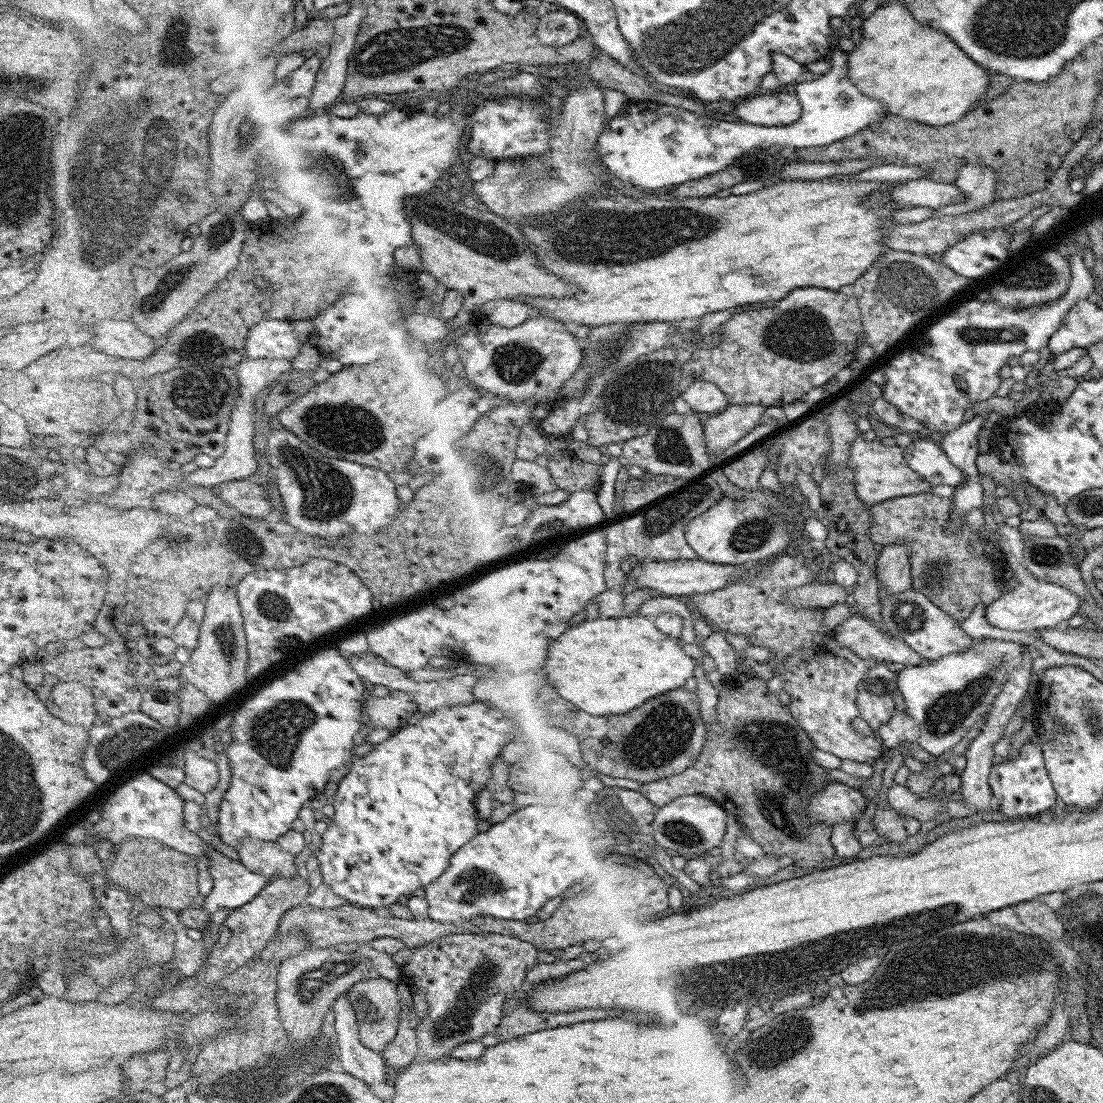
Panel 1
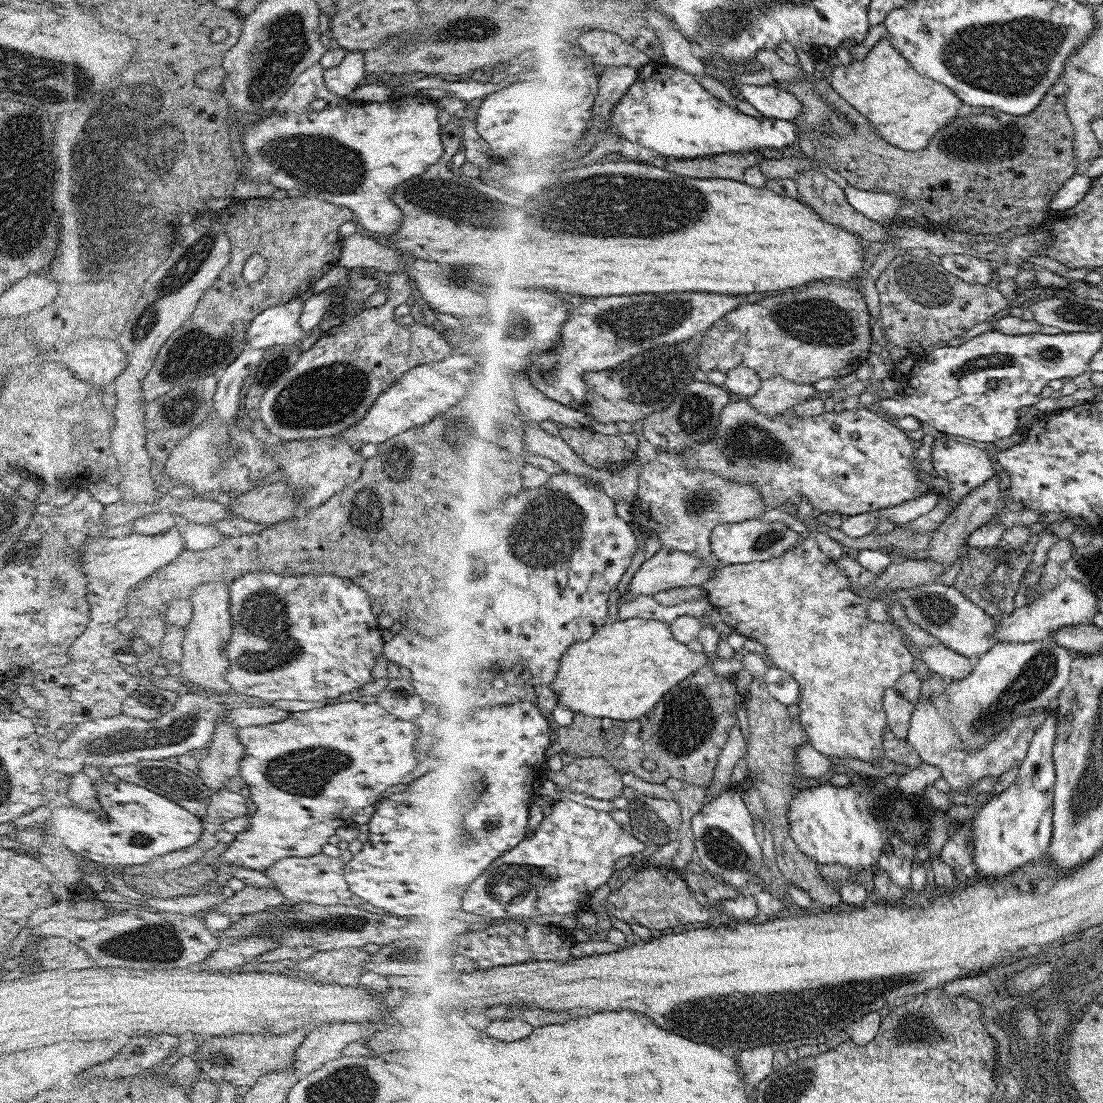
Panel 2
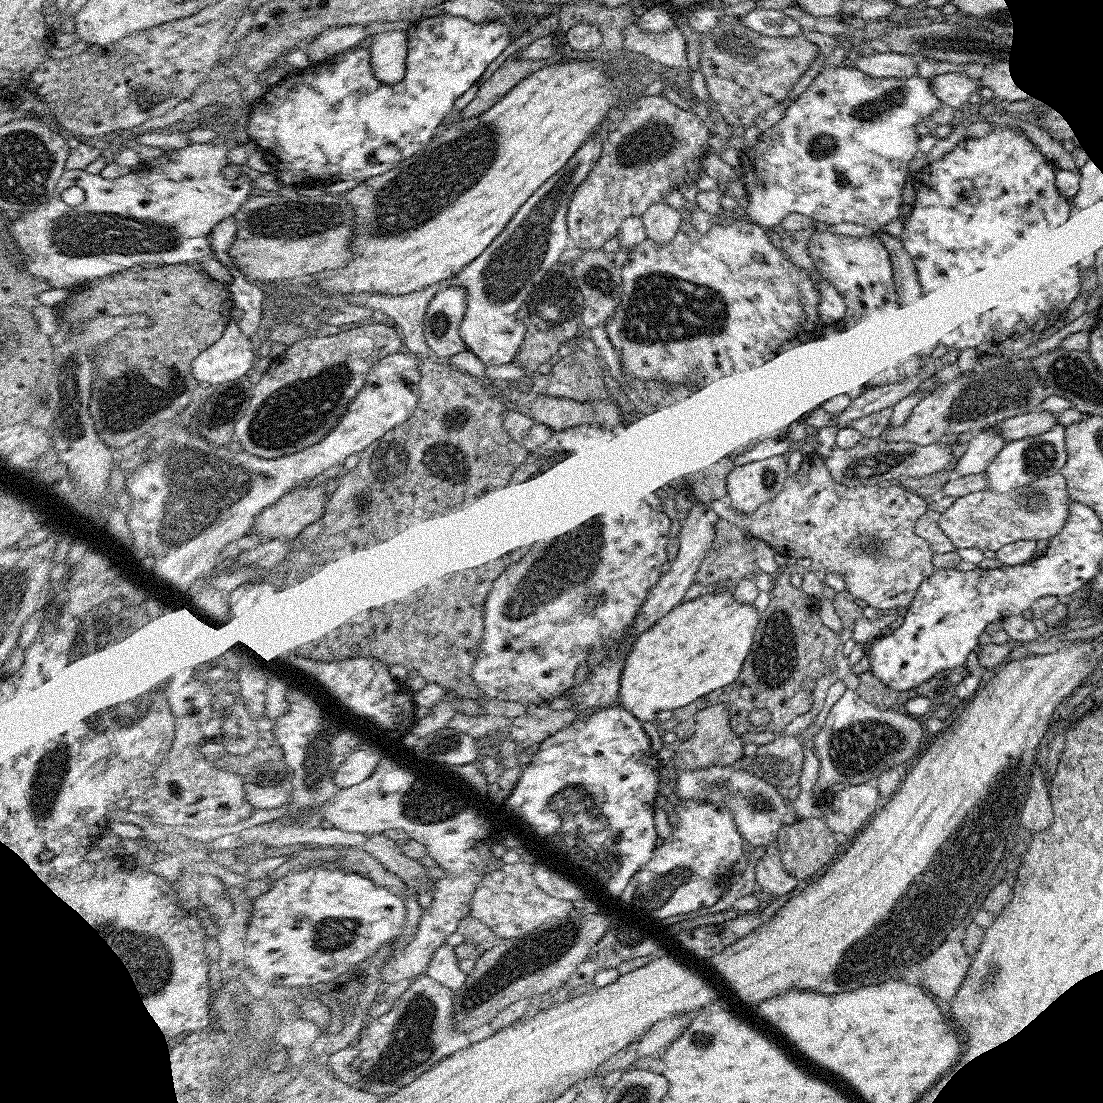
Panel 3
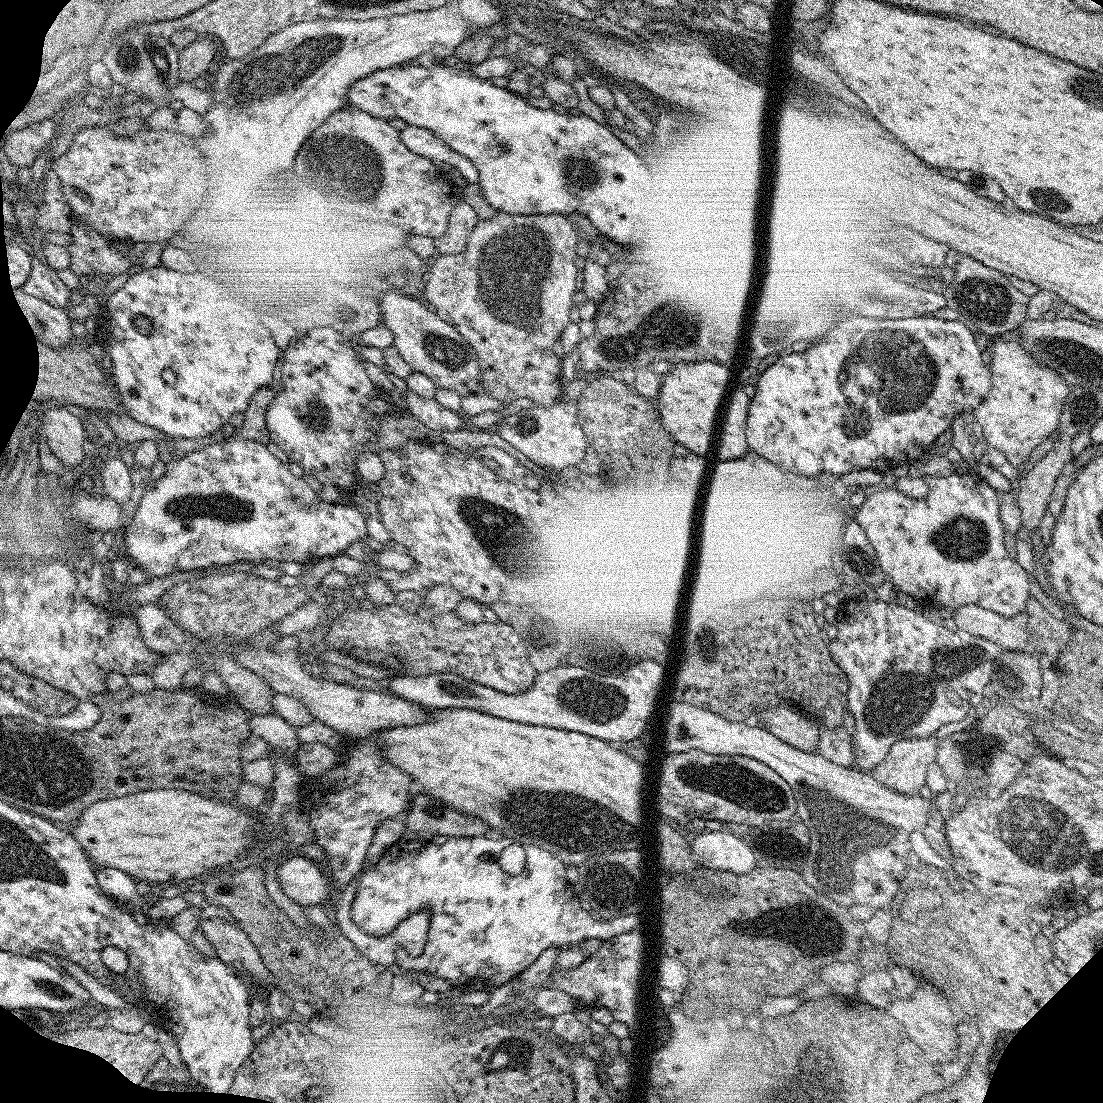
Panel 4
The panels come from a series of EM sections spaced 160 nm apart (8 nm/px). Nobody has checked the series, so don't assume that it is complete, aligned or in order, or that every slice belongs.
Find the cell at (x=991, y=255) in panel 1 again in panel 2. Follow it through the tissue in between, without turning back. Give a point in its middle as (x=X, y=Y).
(x=969, y=268)

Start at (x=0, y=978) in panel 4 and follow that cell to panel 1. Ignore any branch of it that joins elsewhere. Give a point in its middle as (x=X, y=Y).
(x=708, y=25)

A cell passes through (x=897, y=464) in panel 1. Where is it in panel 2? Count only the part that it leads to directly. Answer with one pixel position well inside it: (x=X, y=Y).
(x=849, y=461)

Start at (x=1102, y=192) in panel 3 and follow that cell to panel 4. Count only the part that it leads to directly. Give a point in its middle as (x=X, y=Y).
(x=44, y=284)

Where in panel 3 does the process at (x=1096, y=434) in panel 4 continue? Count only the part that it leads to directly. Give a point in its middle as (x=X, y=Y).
(x=447, y=967)

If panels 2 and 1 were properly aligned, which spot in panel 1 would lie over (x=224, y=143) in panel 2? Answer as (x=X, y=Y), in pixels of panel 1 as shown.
(x=224, y=155)

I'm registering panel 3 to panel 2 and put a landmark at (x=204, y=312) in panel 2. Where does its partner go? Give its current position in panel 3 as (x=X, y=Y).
(x=122, y=373)

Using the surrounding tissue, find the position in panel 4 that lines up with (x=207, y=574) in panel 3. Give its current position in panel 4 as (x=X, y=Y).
(x=890, y=784)

